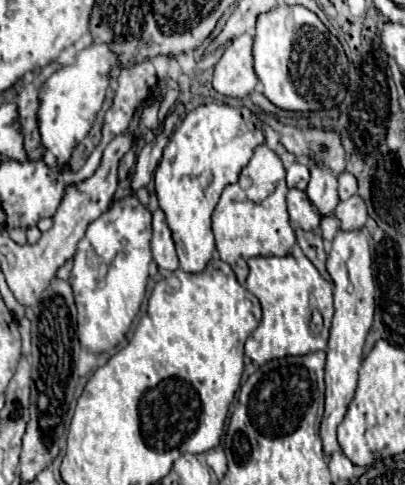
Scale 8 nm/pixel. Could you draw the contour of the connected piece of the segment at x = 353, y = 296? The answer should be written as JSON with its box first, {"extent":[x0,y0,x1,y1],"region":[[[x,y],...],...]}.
{"extent":[320,230,374,454],"region":[[[362,230],[352,232],[338,232],[332,250],[326,260],[326,270],[334,282],[334,320],[330,328],[330,342],[328,342],[328,356],[326,356],[326,410],[320,426],[320,436],[324,442],[324,452],[332,454],[338,452],[340,446],[336,442],[336,428],[342,422],[348,404],[356,392],[358,368],[362,362],[362,348],[366,334],[374,320],[374,276],[372,276],[372,254],[368,236]]]}

